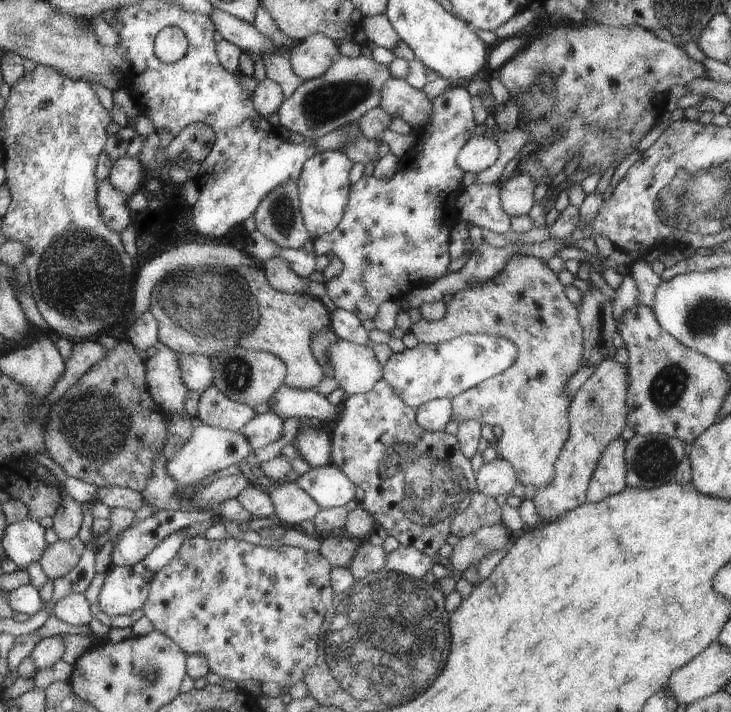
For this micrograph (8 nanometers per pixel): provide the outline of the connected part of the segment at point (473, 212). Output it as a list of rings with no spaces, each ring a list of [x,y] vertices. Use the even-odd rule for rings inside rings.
[[[499,183],[472,184],[464,188],[458,199],[459,219],[496,234],[508,232],[511,217],[502,209],[500,190]]]

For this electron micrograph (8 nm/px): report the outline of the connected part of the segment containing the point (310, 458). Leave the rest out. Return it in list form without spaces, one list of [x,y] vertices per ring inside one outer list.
[[[302,425],[293,444],[311,467],[322,467],[331,463],[331,441],[328,432],[318,426]]]

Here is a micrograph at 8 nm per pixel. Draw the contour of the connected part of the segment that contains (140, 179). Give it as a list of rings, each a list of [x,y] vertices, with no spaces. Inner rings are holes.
[[[136,157],[120,158],[113,164],[108,180],[119,192],[131,198],[145,185],[145,170],[146,168]]]

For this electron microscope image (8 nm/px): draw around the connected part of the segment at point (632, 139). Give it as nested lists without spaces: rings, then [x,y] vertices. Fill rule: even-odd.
[[[588,22],[581,25],[572,25],[561,26],[560,24],[550,24],[547,28],[538,34],[537,38],[534,38],[530,44],[520,49],[518,52],[510,58],[505,64],[497,69],[497,72],[500,74],[500,82],[506,87],[508,93],[510,93],[510,100],[518,101],[522,99],[535,85],[539,84],[541,77],[554,77],[555,84],[558,86],[558,106],[556,106],[555,111],[548,115],[546,118],[536,118],[536,117],[527,117],[524,113],[520,113],[518,117],[518,128],[522,131],[525,131],[527,134],[530,134],[531,139],[528,143],[537,144],[540,147],[538,152],[534,152],[538,164],[543,166],[548,172],[548,177],[554,179],[559,173],[562,173],[565,170],[567,164],[576,156],[580,155],[580,162],[578,162],[578,172],[584,172],[585,170],[591,171],[592,173],[604,174],[607,172],[608,168],[614,164],[614,162],[622,163],[629,155],[634,152],[637,152],[638,144],[641,140],[649,133],[649,131],[656,125],[658,118],[662,112],[665,110],[650,110],[650,98],[656,106],[660,106],[664,102],[664,94],[670,92],[676,84],[688,85],[697,79],[708,79],[709,75],[707,69],[699,61],[694,61],[682,47],[678,45],[671,44],[670,42],[661,40],[659,37],[656,37],[654,33],[648,31],[647,29],[641,28],[640,26],[632,27],[612,27],[609,25],[604,25],[597,22]],[[554,133],[560,135],[560,139],[552,139]]]

